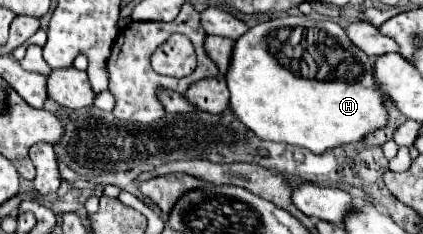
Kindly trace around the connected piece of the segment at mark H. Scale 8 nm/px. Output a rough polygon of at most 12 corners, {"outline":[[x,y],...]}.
{"outline":[[235,41],[229,109],[261,139],[313,153],[387,123],[373,59],[353,81],[297,77],[269,49]]}

